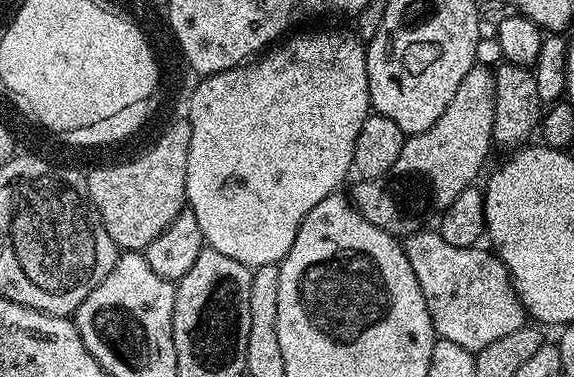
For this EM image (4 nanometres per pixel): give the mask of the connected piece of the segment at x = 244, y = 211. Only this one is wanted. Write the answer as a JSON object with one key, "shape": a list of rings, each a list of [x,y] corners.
{"shape":[[[352,30],[349,31],[313,31],[310,35],[293,33],[284,41],[268,48],[260,57],[248,63],[242,63],[238,71],[228,74],[214,75],[197,91],[193,101],[193,109],[189,119],[191,126],[191,145],[187,153],[187,185],[185,198],[188,210],[195,213],[199,221],[199,229],[203,229],[203,237],[208,246],[214,247],[243,266],[256,269],[272,263],[280,264],[295,241],[295,233],[299,233],[299,225],[323,201],[323,197],[334,194],[337,187],[353,171],[353,154],[355,153],[355,137],[359,137],[359,129],[363,129],[363,121],[371,114],[369,102],[369,82],[367,81],[366,44],[358,39]]]}

